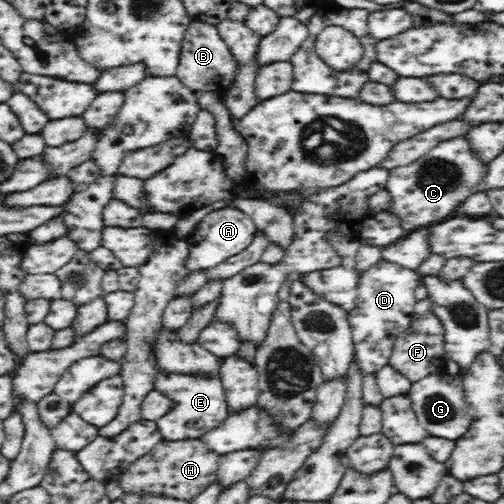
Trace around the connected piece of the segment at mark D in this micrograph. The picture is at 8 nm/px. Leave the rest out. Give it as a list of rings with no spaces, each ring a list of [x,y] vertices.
[[[385,260],[372,264],[360,275],[357,303],[349,311],[348,320],[355,346],[354,358],[364,374],[375,374],[389,363],[395,338],[411,325],[417,301],[414,290],[420,284],[421,277],[415,269],[404,268]]]

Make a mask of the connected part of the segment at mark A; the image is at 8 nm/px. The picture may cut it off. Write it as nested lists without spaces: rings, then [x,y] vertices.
[[[227,207],[213,210],[197,224],[188,237],[189,255],[186,266],[189,271],[207,271],[216,265],[223,263],[230,256],[240,254],[254,241],[257,234],[254,221],[238,208]]]

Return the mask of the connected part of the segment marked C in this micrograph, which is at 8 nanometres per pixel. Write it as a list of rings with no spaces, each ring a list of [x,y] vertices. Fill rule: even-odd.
[[[463,137],[442,142],[419,160],[389,171],[390,178],[385,184],[385,189],[390,194],[387,211],[399,218],[402,229],[406,232],[444,221],[451,217],[454,208],[460,206],[477,184],[482,182],[487,166],[488,164],[474,157],[470,143]]]

